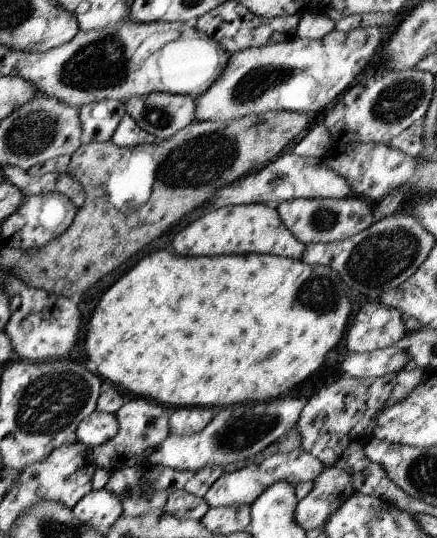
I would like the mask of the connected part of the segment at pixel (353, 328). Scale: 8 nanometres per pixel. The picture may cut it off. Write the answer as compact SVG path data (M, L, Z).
M370 300L349 323L347 349L352 353L372 353L404 342L408 332L403 316L394 307Z

